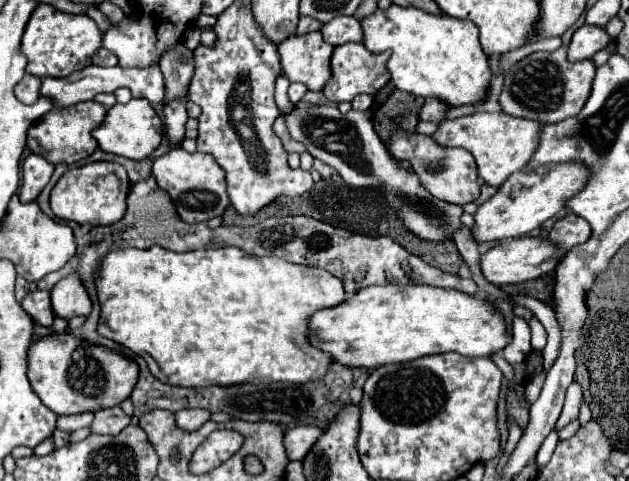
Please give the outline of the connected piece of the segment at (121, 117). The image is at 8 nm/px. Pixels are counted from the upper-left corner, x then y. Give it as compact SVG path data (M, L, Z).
M132 99L126 105L116 103L106 111L106 119L94 129L94 139L106 153L140 161L162 143L162 119L156 115L148 99Z

